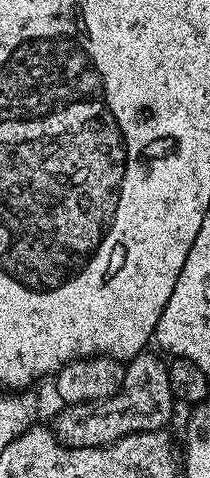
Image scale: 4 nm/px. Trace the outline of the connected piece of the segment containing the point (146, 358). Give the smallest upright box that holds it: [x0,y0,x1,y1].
[51,351,175,447]

